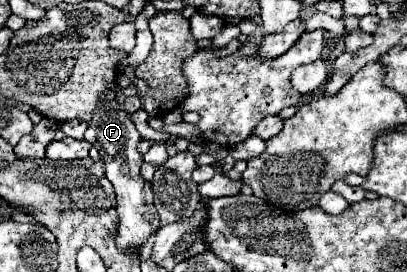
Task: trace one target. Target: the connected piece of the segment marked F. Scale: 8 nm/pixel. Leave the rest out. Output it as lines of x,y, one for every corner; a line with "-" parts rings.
113,83
113,87
101,95
101,99
97,101
97,109
93,111
93,117
85,131
85,139
93,147
99,149
101,159
105,163
105,175
115,187
117,213
119,213
117,245
119,245
119,249
129,249
129,247
141,247
145,243
145,239
153,231
159,229
159,213
155,209
151,183
141,177
143,155
137,149
141,137
139,137
133,121
129,119
129,115
117,103
119,95
121,95
121,89
117,83

